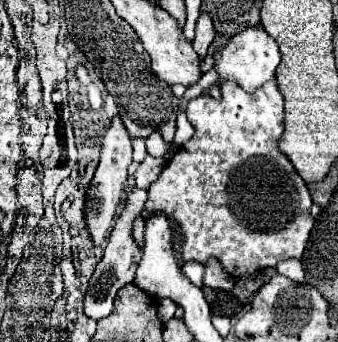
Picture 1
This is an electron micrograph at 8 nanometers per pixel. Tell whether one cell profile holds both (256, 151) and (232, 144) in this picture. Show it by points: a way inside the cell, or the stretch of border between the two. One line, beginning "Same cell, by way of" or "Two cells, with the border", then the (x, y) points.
Same cell, by way of (244, 145)

